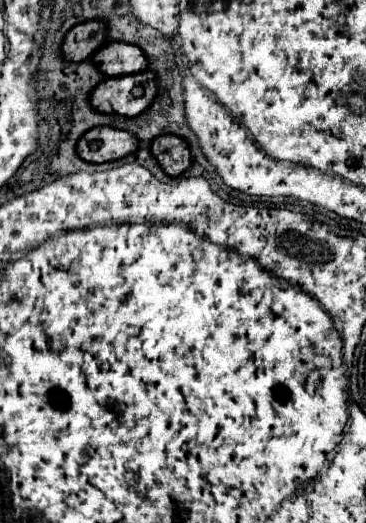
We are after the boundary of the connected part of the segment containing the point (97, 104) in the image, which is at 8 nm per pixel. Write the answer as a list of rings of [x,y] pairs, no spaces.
[[[133,73],[107,77],[91,91],[91,105],[99,113],[119,113],[135,117],[143,113],[157,93],[155,73]]]

